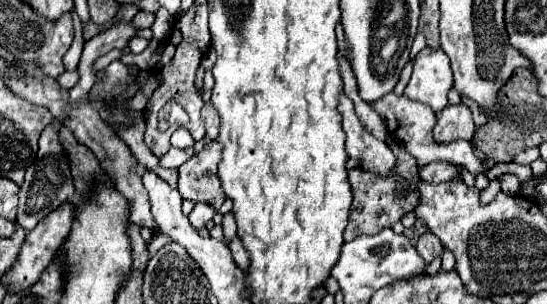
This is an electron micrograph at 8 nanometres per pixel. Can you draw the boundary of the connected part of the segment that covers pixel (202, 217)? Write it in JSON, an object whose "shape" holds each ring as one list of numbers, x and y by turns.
{"shape":[[195,203,193,211,189,213,189,221,195,229,203,229,215,215,215,207,211,207,209,203]]}

